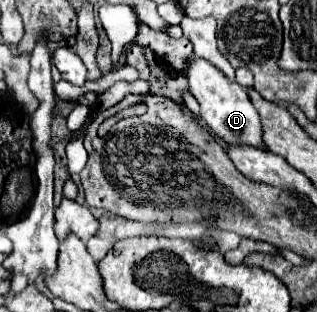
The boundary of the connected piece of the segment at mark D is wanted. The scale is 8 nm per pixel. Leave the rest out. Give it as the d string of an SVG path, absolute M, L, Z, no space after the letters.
M193 57L193 61L189 61L187 81L189 81L189 91L201 105L201 121L219 139L223 139L227 145L249 145L255 149L265 149L261 117L253 107L245 87L241 87L235 81L229 81L219 69L215 69L205 59L199 57Z

